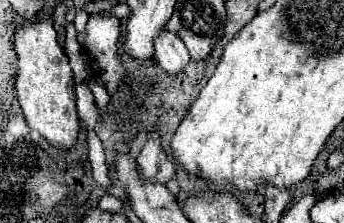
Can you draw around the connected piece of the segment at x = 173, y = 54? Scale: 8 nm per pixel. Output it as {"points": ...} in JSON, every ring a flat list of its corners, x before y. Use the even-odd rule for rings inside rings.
{"points":[[166,30,156,38,154,44,156,44,156,64,168,74,172,76,180,74,184,66,190,62,190,54,176,34]]}

